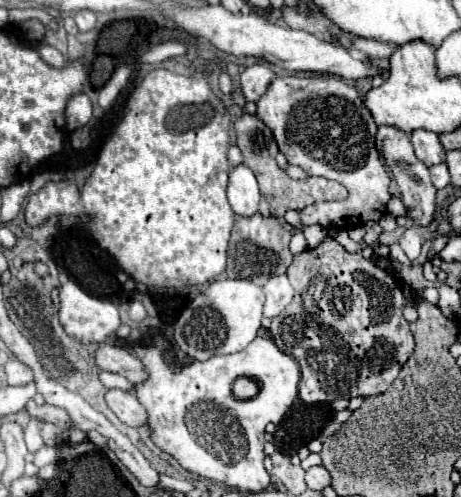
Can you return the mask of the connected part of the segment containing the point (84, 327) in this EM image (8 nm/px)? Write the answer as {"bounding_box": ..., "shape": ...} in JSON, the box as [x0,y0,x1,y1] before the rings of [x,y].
{"bounding_box":[60,279,120,345],"shape":[[[68,279],[60,285],[60,323],[70,337],[78,339],[84,345],[104,343],[120,327],[120,315],[114,303],[98,299],[98,297],[90,297],[72,279]]]}

